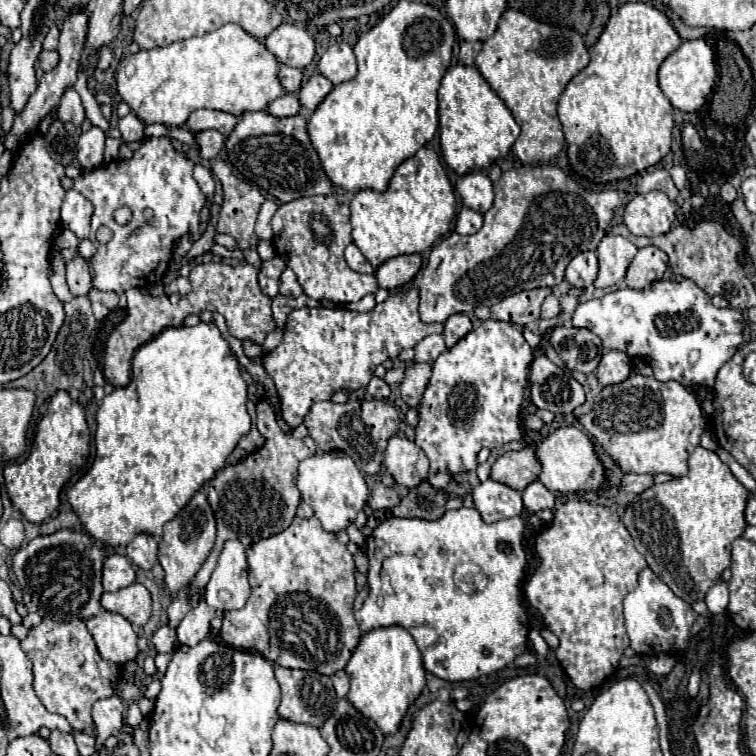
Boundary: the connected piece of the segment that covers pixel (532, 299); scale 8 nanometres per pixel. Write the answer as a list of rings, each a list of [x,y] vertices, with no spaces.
[[[549,287],[533,289],[533,291],[521,291],[511,297],[505,297],[497,305],[491,307],[477,307],[473,313],[485,321],[485,319],[497,319],[497,321],[511,321],[515,325],[527,325],[539,317],[539,309],[543,299],[551,293]]]

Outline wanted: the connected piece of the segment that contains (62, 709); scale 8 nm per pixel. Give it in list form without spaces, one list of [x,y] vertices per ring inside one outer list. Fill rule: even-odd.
[[[45,617],[41,625],[29,629],[29,635],[21,641],[21,649],[33,663],[33,687],[45,709],[63,715],[75,731],[89,729],[93,725],[91,705],[115,693],[121,667],[101,659],[85,623],[81,619],[53,621]]]

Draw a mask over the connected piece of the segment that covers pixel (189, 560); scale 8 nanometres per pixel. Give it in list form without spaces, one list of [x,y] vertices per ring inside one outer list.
[[[203,491],[195,493],[195,497],[181,509],[181,513],[165,525],[165,531],[159,543],[159,563],[165,571],[163,585],[171,597],[175,597],[181,589],[185,589],[195,577],[195,573],[201,569],[201,565],[205,563],[205,559],[209,557],[215,545],[215,531],[217,531],[215,515]]]

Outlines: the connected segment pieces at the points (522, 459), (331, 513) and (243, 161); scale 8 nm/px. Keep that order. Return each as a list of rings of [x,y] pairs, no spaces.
[[[525,447],[521,451],[509,451],[501,455],[491,469],[491,477],[495,481],[505,483],[517,491],[523,491],[529,483],[539,479],[539,473],[541,473],[541,465],[537,461],[533,447]]]
[[[327,451],[327,453],[315,453],[313,457],[299,463],[299,475],[297,475],[297,487],[301,491],[301,497],[305,503],[313,507],[315,517],[321,521],[325,531],[341,531],[349,523],[355,521],[359,509],[363,509],[369,489],[367,483],[353,463],[353,459],[343,451]]]
[[[245,111],[239,115],[239,121],[233,133],[229,133],[225,147],[229,161],[237,167],[237,171],[247,181],[257,185],[265,193],[273,195],[279,203],[289,203],[301,197],[335,193],[335,187],[325,175],[319,155],[309,141],[305,115],[277,119],[267,111]]]

